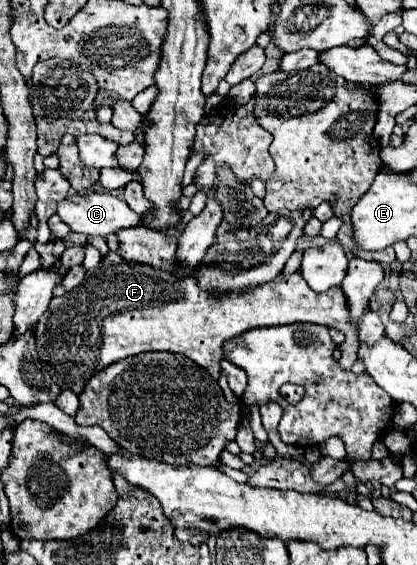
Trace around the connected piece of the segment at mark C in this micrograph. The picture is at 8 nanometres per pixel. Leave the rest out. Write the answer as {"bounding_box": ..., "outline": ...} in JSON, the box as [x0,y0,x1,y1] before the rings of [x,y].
{"bounding_box":[56,192,140,236],"outline":[[[90,192],[90,194],[76,194],[62,200],[56,208],[56,214],[70,226],[72,232],[80,232],[86,236],[108,236],[118,232],[120,228],[132,228],[140,224],[140,216],[128,208],[124,200],[110,192]]]}

